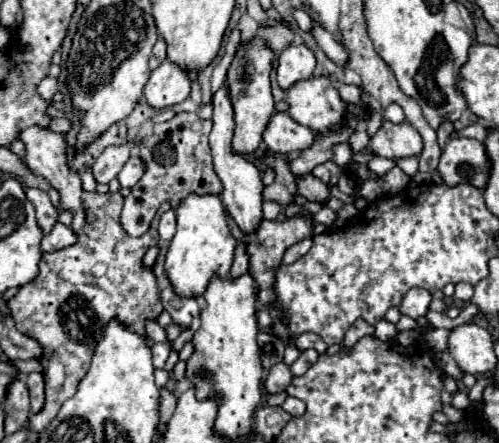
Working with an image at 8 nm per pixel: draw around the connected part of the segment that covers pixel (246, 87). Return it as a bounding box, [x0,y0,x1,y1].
[226,36,276,154]

